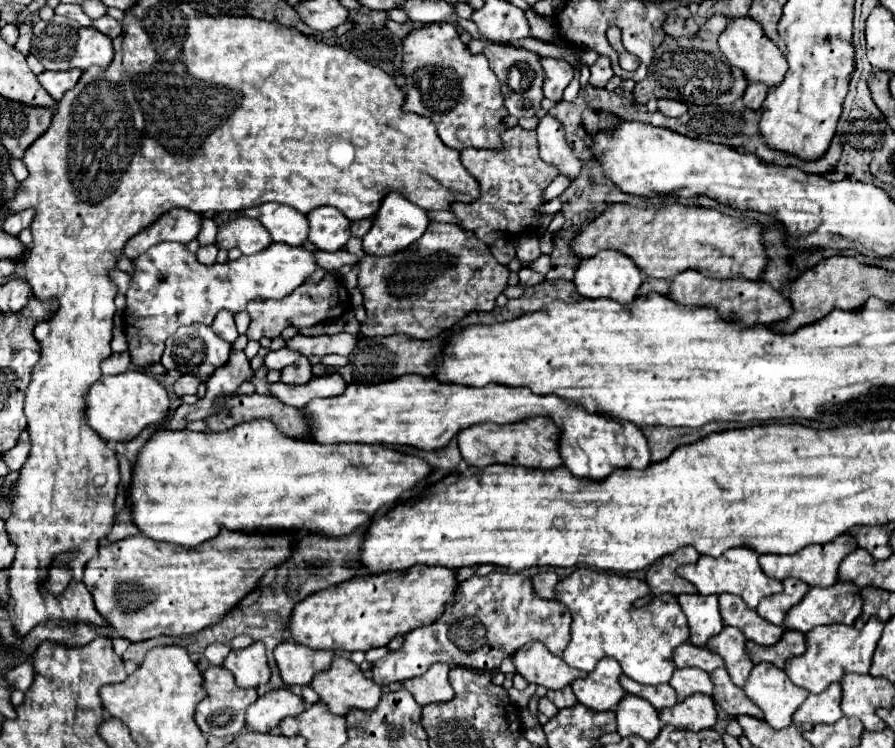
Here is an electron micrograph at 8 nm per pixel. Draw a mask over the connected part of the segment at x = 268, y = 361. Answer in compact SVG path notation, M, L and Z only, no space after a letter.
M285 346L285 348L281 348L281 350L269 352L267 358L265 358L265 366L271 368L271 370L281 370L281 368L293 364L297 358L299 358L299 352L291 352L291 350Z

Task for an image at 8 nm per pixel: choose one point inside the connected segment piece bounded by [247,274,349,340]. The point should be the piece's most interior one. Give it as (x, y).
(308, 305)

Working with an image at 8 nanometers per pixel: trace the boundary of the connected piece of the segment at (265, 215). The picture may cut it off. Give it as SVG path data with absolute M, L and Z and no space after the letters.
M261 204L259 208L247 208L247 212L221 212L213 216L215 224L223 224L235 220L239 216L257 218L269 230L275 242L283 242L289 246L303 246L309 236L309 220L305 214L295 212L295 208L287 208L287 204Z

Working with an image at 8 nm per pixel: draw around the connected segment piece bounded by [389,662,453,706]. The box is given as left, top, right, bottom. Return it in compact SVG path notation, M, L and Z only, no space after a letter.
M437 662L425 674L411 678L411 680L395 682L389 688L393 692L397 692L401 688L409 690L419 706L427 706L427 704L433 704L433 702L449 702L453 698L453 688L447 680L449 668L451 668L449 664Z

